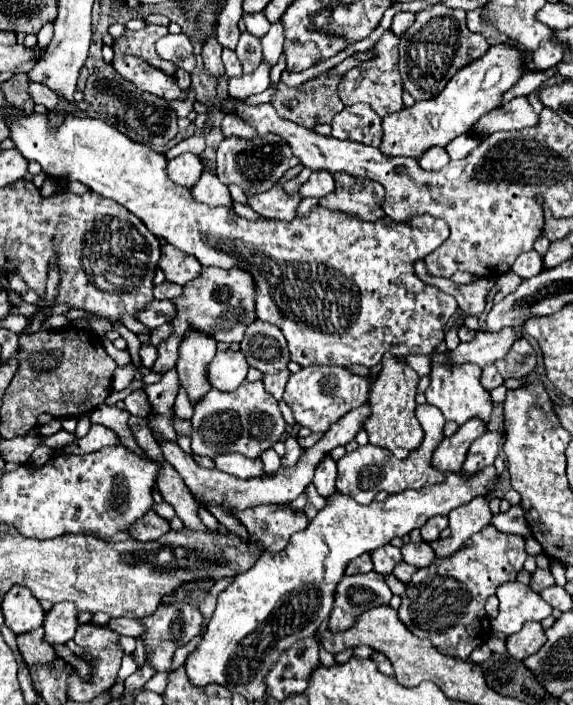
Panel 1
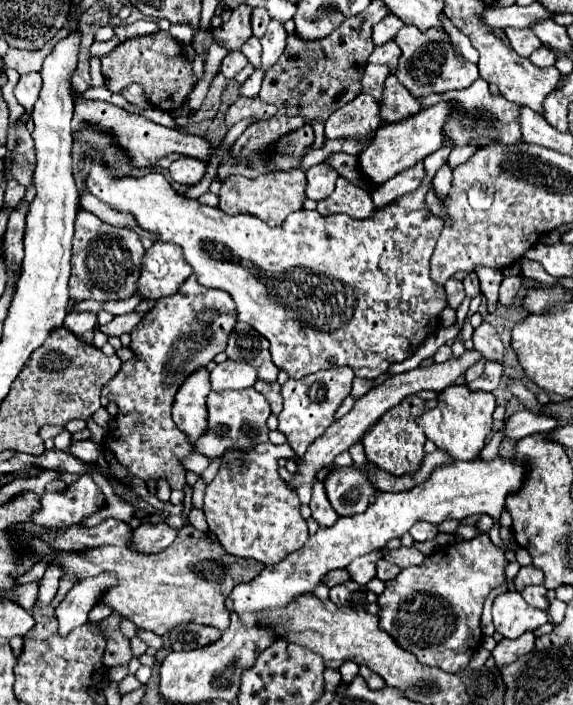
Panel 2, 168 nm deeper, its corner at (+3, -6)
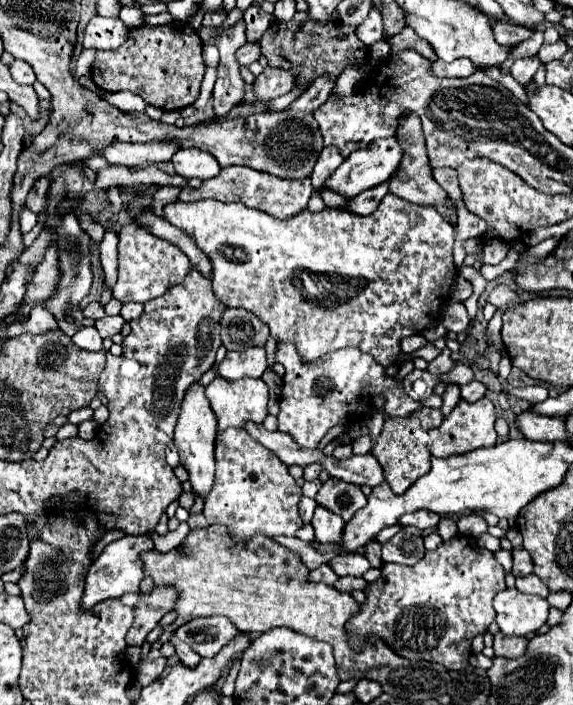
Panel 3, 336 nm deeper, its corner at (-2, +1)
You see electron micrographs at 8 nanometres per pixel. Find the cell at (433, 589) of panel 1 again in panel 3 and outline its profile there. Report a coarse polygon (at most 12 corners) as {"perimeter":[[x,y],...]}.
{"perimeter":[[469,535],[385,563],[349,647],[469,665],[505,571]]}

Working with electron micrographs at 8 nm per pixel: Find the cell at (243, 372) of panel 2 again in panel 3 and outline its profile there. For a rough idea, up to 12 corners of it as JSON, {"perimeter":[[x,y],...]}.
{"perimeter":[[265,347],[229,351],[219,375],[231,381],[261,377]]}

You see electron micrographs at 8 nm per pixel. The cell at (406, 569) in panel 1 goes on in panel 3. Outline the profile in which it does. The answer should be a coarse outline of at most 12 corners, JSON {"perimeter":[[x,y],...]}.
{"perimeter":[[371,539],[365,545],[363,555],[369,559],[371,567],[381,563],[381,543]]}

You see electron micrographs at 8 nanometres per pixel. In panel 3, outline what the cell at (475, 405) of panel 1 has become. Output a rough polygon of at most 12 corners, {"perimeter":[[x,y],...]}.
{"perimeter":[[459,401],[429,431],[433,457],[497,443],[495,407]]}

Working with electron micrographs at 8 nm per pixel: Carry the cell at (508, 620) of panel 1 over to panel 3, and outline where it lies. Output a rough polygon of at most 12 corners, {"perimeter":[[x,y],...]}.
{"perimeter":[[517,589],[493,607],[505,635],[529,635],[549,615],[547,599]]}

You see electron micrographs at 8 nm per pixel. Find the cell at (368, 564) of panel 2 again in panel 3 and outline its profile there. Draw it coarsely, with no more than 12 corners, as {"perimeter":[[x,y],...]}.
{"perimeter":[[337,555],[329,567],[339,575],[361,577],[371,565],[357,555]]}

